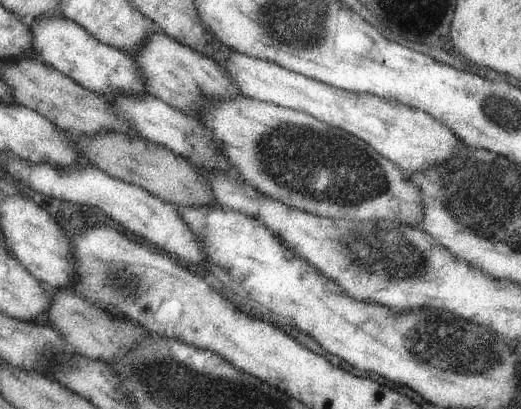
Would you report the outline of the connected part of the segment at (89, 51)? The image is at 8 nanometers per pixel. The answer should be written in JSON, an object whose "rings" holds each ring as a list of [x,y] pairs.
{"rings":[[[41,16],[25,22],[31,34],[31,52],[33,58],[53,70],[63,72],[83,88],[97,92],[101,96],[107,94],[145,94],[145,80],[137,72],[135,60],[127,52],[119,52],[109,44],[97,40],[79,24],[63,18],[63,16]]]}

